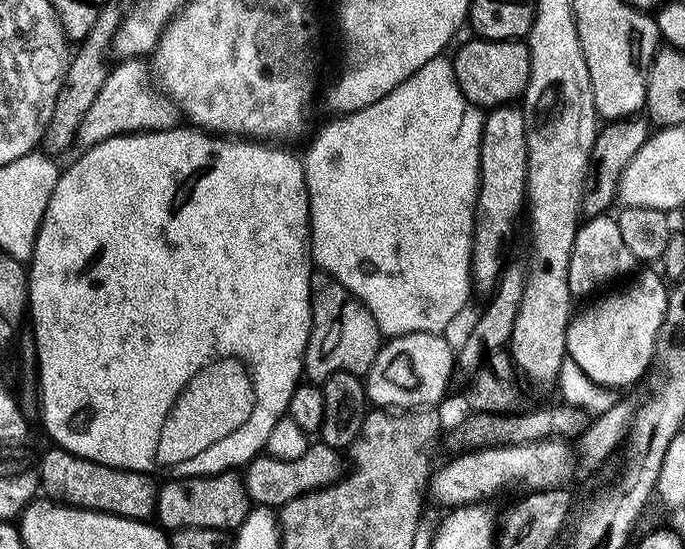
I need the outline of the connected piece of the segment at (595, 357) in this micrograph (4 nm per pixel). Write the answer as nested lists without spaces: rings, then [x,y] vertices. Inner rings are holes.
[[[659,271],[656,272],[642,273],[629,288],[624,288],[621,292],[612,292],[609,296],[601,295],[596,298],[601,300],[593,299],[591,301],[593,304],[585,312],[577,311],[573,315],[572,323],[568,325],[566,356],[576,362],[581,367],[582,374],[594,383],[604,388],[623,390],[627,384],[634,383],[648,367],[650,369],[653,367],[656,339],[660,336],[669,293],[665,277]]]

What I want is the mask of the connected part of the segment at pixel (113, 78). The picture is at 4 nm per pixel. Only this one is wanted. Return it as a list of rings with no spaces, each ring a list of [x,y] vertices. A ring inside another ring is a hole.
[[[133,58],[117,65],[109,71],[102,90],[78,126],[75,143],[81,149],[93,148],[110,138],[133,136],[136,132],[165,132],[181,123],[180,109],[154,83],[153,73],[143,59]]]

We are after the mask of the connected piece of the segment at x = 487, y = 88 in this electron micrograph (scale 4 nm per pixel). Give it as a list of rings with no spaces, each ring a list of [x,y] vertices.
[[[471,38],[451,57],[454,78],[468,101],[481,110],[512,104],[523,97],[530,78],[527,43],[519,40],[481,40]]]

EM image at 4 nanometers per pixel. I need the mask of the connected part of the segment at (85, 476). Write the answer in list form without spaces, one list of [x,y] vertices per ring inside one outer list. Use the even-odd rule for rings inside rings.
[[[48,446],[38,459],[40,487],[57,501],[93,512],[107,512],[110,516],[121,516],[127,520],[153,519],[156,511],[158,484],[149,473],[135,472],[125,468],[107,468],[93,460],[75,456],[65,448]]]

